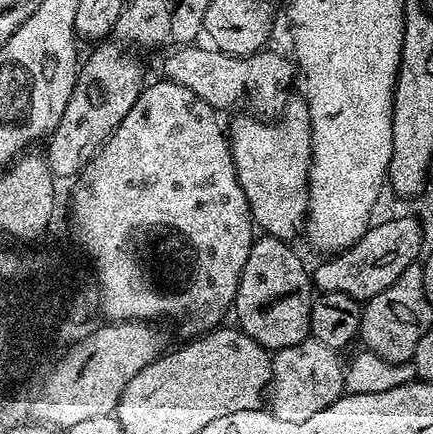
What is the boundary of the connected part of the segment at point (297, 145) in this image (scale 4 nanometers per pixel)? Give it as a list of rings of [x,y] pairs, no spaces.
[[[291,95],[284,100],[283,125],[268,123],[255,115],[235,117],[231,129],[229,125],[233,163],[251,208],[252,222],[266,236],[288,243],[304,232],[309,208],[307,176],[311,170],[311,124],[306,96],[298,96]]]

